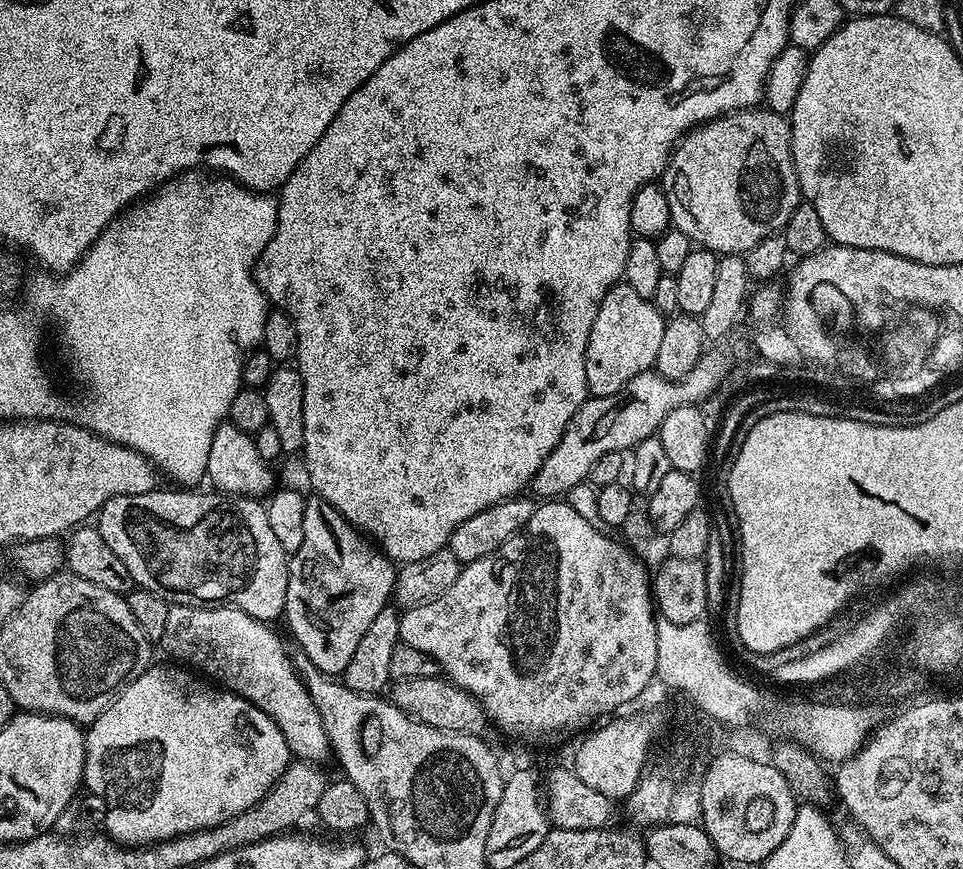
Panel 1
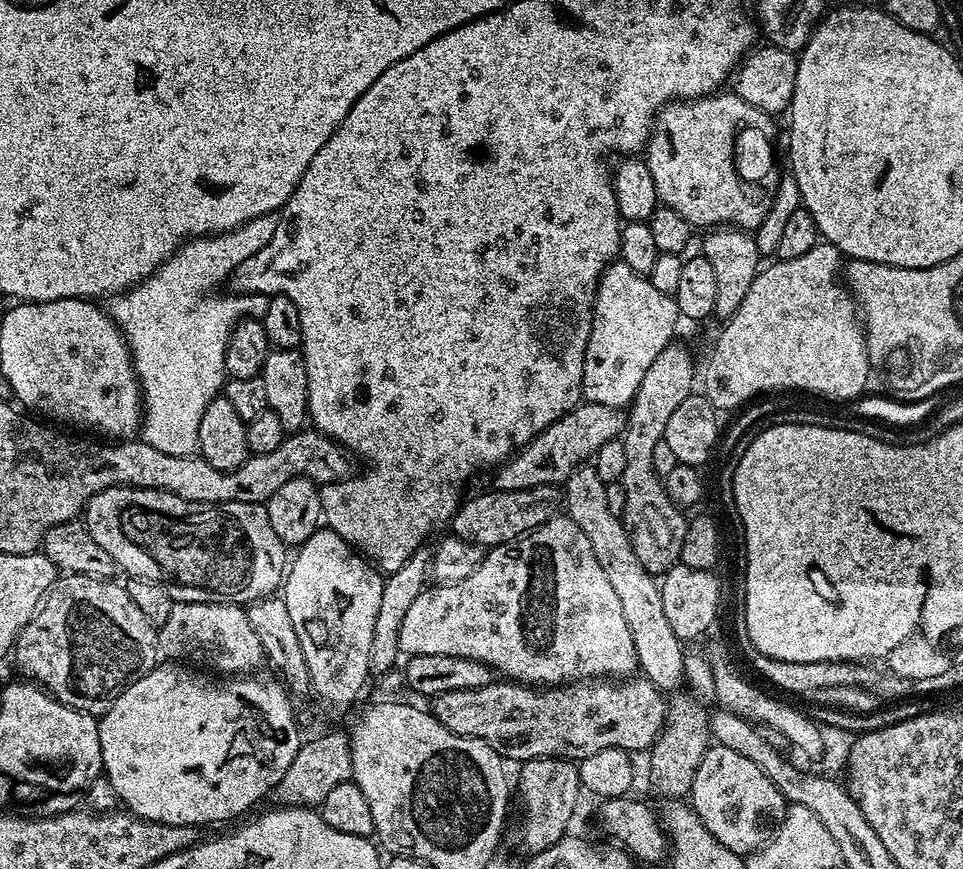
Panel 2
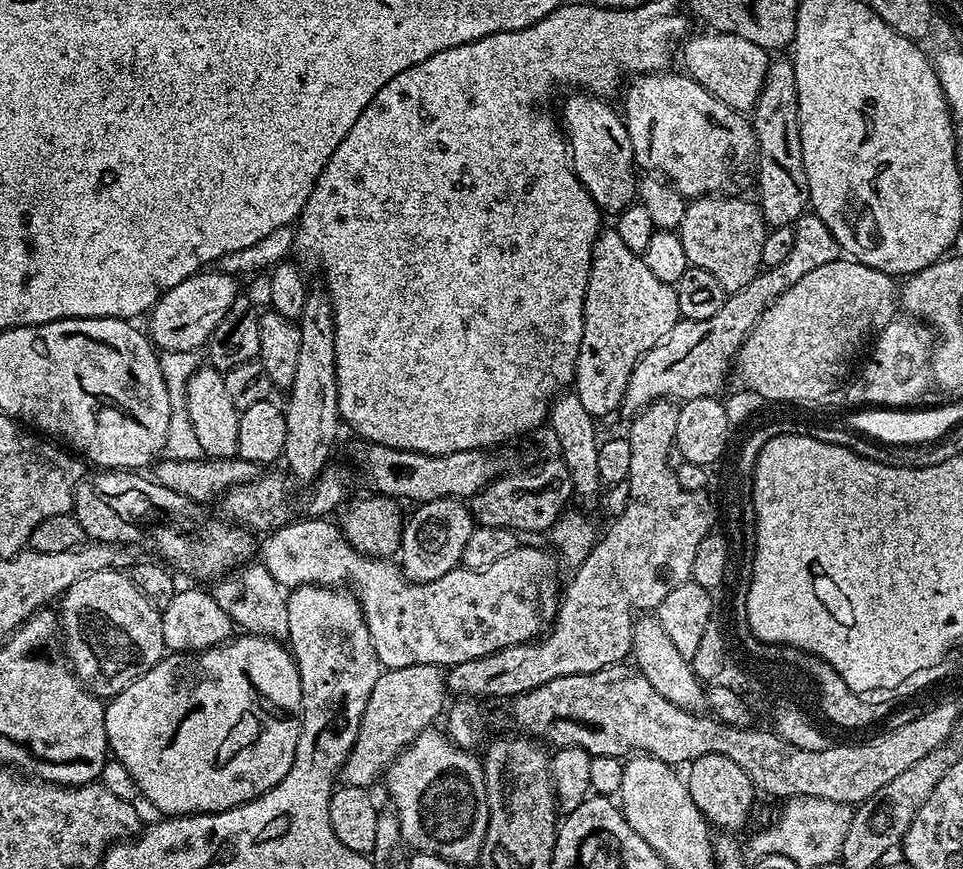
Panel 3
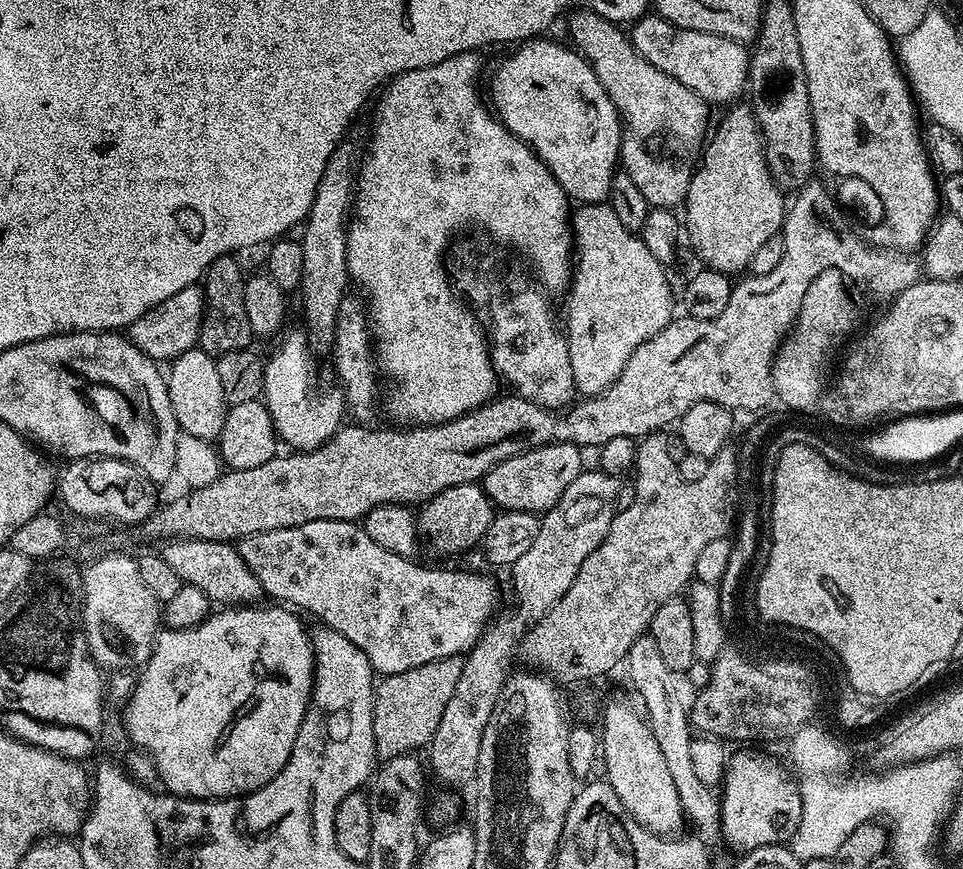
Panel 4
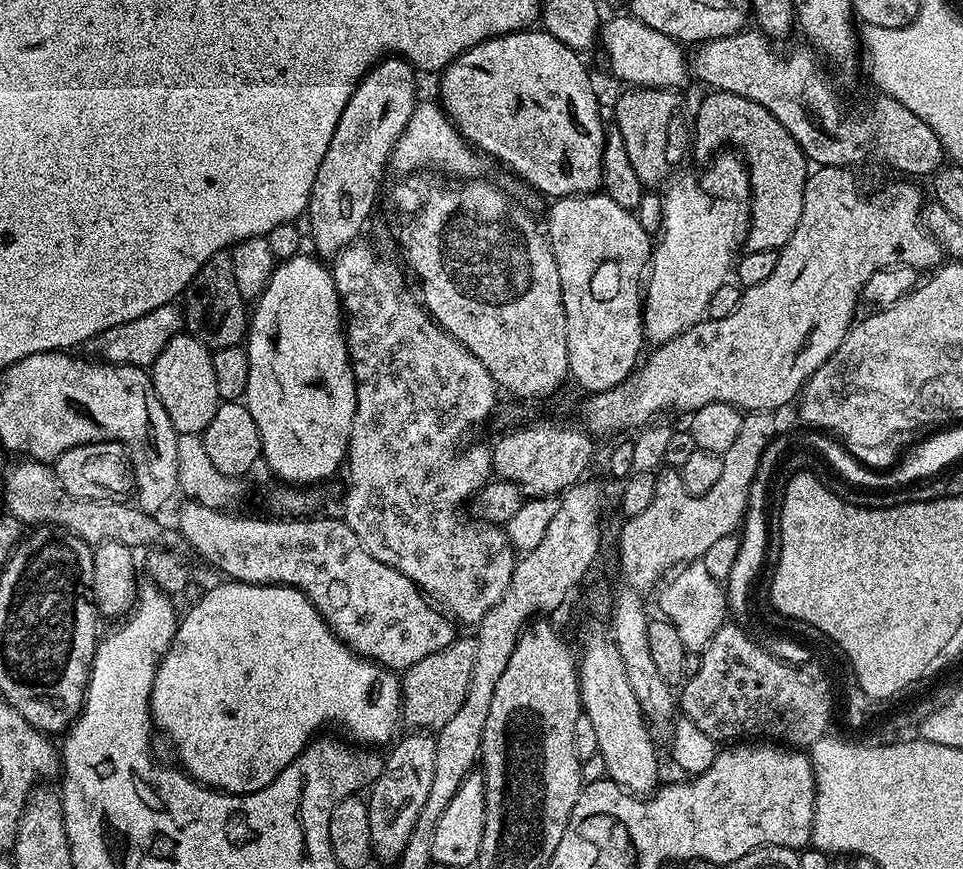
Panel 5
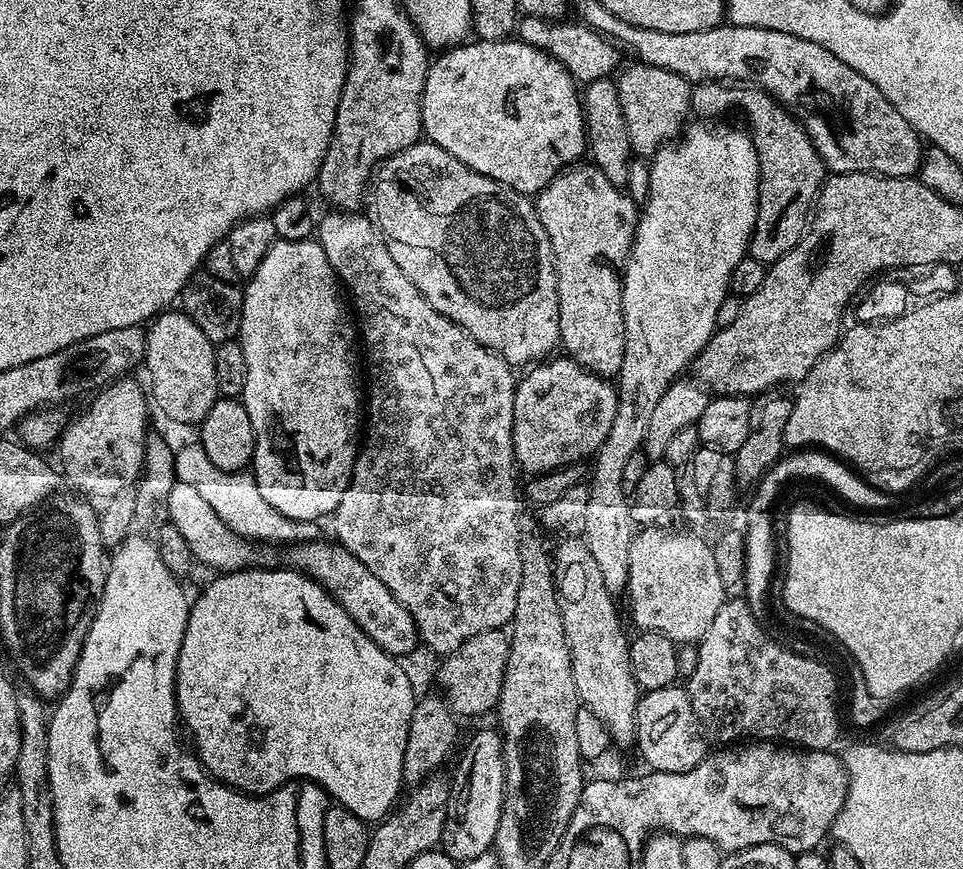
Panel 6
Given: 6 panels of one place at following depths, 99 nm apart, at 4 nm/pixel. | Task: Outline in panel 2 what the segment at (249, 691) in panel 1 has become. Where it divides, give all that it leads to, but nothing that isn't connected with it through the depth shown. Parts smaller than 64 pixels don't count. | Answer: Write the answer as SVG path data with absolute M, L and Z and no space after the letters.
M199 600L185 604L173 603L170 618L166 618L166 622L157 631L156 647L165 661L187 662L192 666L203 666L216 674L252 674L255 673L252 672L255 668L265 667L266 664L262 642L258 642L258 634L254 634L254 630L250 627L247 611L239 604L227 602L207 604Z

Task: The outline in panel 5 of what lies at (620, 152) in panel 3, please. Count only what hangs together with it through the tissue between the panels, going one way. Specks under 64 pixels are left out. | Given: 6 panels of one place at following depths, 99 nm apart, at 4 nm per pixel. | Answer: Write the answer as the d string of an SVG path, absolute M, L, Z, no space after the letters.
M525 30L522 32L511 32L505 36L494 36L491 40L483 40L478 46L467 48L466 51L462 53L455 62L453 62L453 64L449 64L448 67L444 69L442 75L439 77L439 80L441 80L440 97L438 97L438 100L444 111L447 112L449 120L451 120L452 123L456 125L456 129L458 129L459 132L463 134L465 140L467 140L477 152L488 158L493 156L493 158L496 159L498 163L505 164L505 166L508 167L518 179L525 180L525 182L528 183L534 191L541 192L542 195L548 196L547 198L559 198L562 196L587 196L589 192L601 191L600 183L602 182L602 150L604 149L606 123L604 124L603 118L600 117L600 104L598 101L596 101L596 92L594 89L592 89L592 80L590 77L588 77L588 68L580 60L583 60L581 53L574 51L572 48L568 48L562 42L558 42L558 38L554 38L548 32L543 30Z

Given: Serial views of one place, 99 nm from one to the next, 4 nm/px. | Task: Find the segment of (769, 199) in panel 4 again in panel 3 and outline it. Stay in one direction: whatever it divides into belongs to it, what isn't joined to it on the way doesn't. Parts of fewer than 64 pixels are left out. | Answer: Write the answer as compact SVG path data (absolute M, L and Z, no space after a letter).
M713 194L698 196L688 200L688 209L684 211L679 234L682 246L686 250L689 265L702 270L710 270L718 282L722 282L725 293L731 294L742 290L742 286L750 286L754 277L762 271L762 242L766 235L764 216L760 212L759 203L743 200L733 194Z

